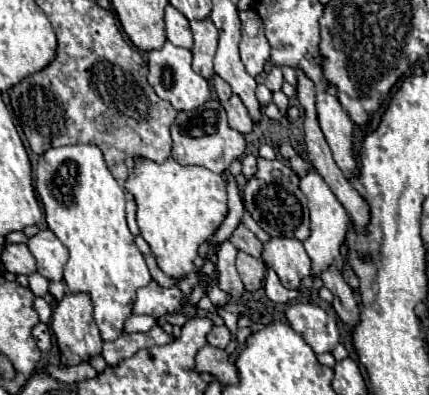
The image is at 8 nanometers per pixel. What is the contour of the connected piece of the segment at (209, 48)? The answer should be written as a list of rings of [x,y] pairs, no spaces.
[[[209,18],[191,22],[191,32],[193,32],[193,38],[195,38],[195,44],[193,44],[193,50],[191,50],[193,52],[193,68],[205,80],[211,80],[213,74],[215,74],[213,58],[215,58],[215,50],[217,50],[219,32]]]

